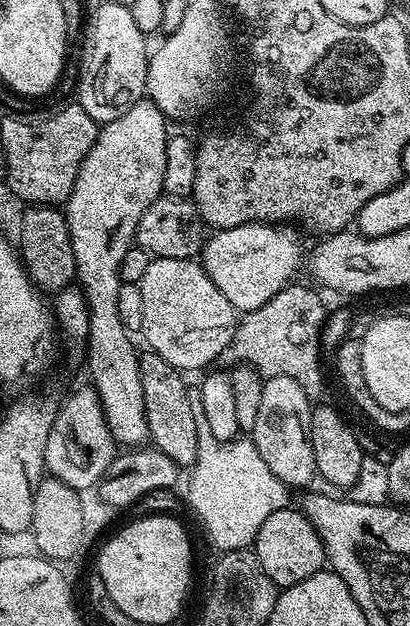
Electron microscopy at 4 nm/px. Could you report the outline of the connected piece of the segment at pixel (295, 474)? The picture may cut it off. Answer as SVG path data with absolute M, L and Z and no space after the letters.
M272 377L263 382L252 440L265 464L290 489L306 487L316 479L316 461L310 440L311 410L311 396L306 395L292 377Z

